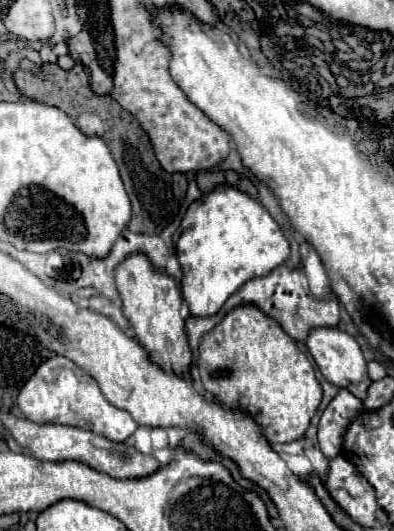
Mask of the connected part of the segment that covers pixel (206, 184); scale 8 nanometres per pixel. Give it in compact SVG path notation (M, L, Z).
M199 172L197 174L197 184L199 184L199 188L201 188L201 192L203 194L207 194L207 192L211 192L211 188L215 186L215 184L219 184L221 182L221 174L211 174L211 172Z

